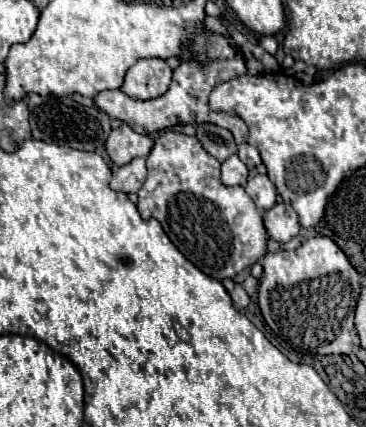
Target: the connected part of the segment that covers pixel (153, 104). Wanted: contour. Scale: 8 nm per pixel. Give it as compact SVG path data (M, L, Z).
M237 54L237 56L229 58L229 60L211 62L207 66L199 66L197 62L185 58L185 60L181 60L181 66L173 72L173 82L171 82L169 90L163 96L159 96L155 100L135 100L135 98L129 98L121 90L107 90L107 92L99 92L93 98L93 104L95 104L95 108L99 108L105 114L109 114L111 118L117 118L117 120L125 122L127 126L131 126L139 134L159 132L159 130L175 126L175 124L211 122L211 124L217 124L217 126L223 126L223 128L231 130L235 140L237 140L237 144L241 144L247 138L247 124L239 116L213 112L209 108L209 94L221 82L227 82L227 80L231 80L235 76L243 76L245 72L247 72L247 68L245 68L245 60L243 60L241 54Z

